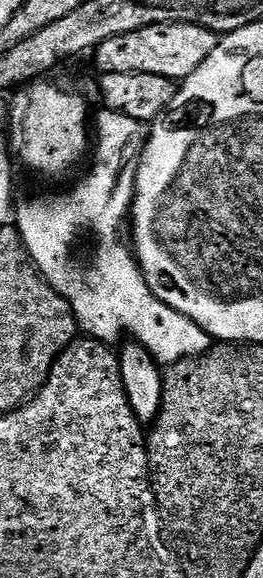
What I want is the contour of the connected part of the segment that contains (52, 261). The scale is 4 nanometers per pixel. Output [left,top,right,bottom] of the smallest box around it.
[17,111,213,366]

